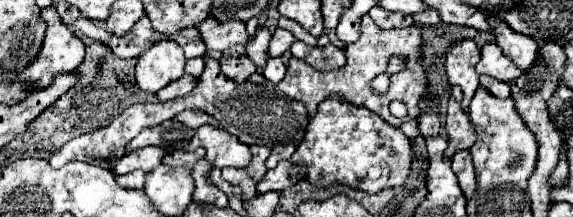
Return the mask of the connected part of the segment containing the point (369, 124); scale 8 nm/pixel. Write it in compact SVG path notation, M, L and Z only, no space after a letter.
M339 93L319 103L317 113L309 119L305 137L291 161L307 167L307 179L315 185L331 185L333 181L377 193L387 187L403 185L411 169L411 145L401 129L365 107L357 107Z

